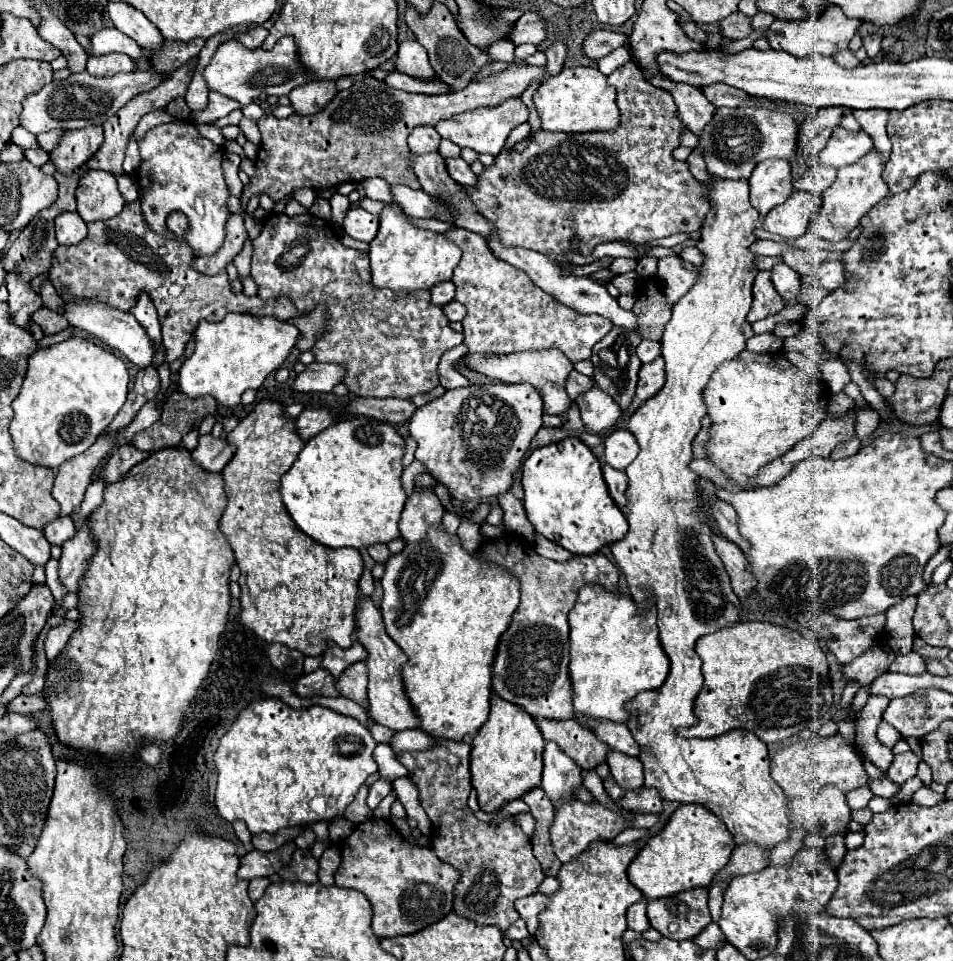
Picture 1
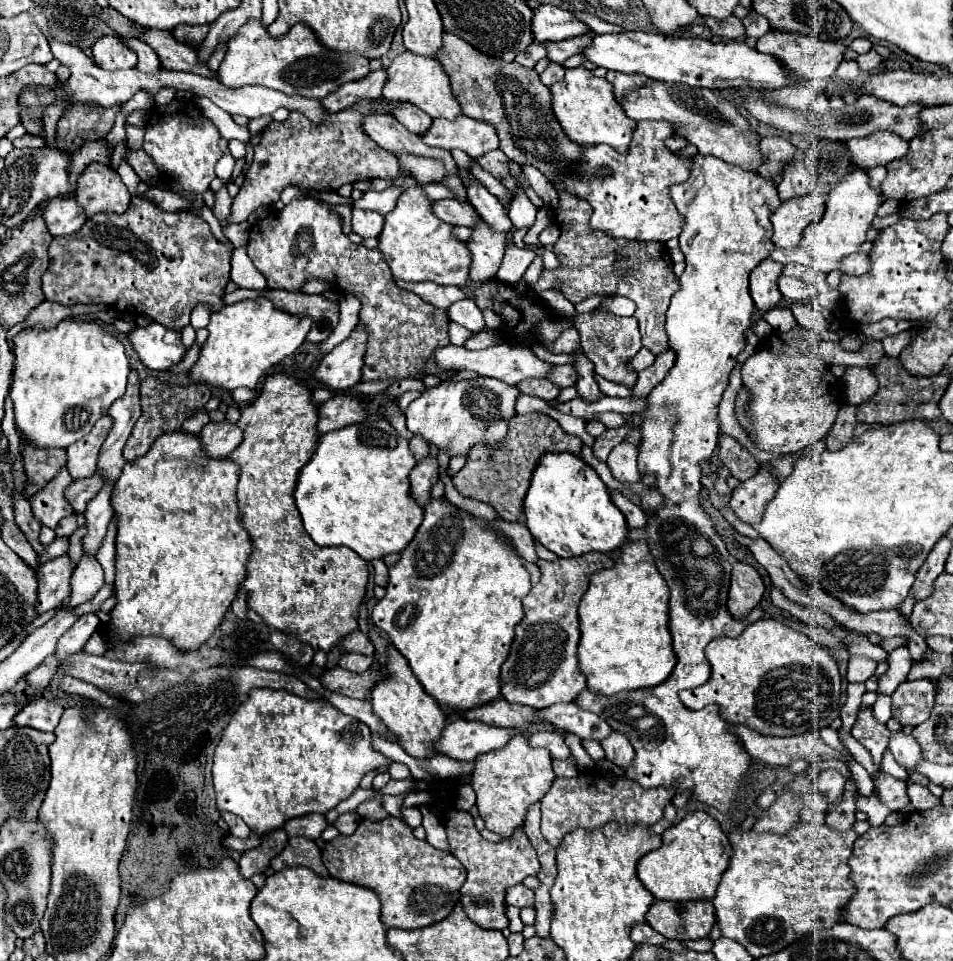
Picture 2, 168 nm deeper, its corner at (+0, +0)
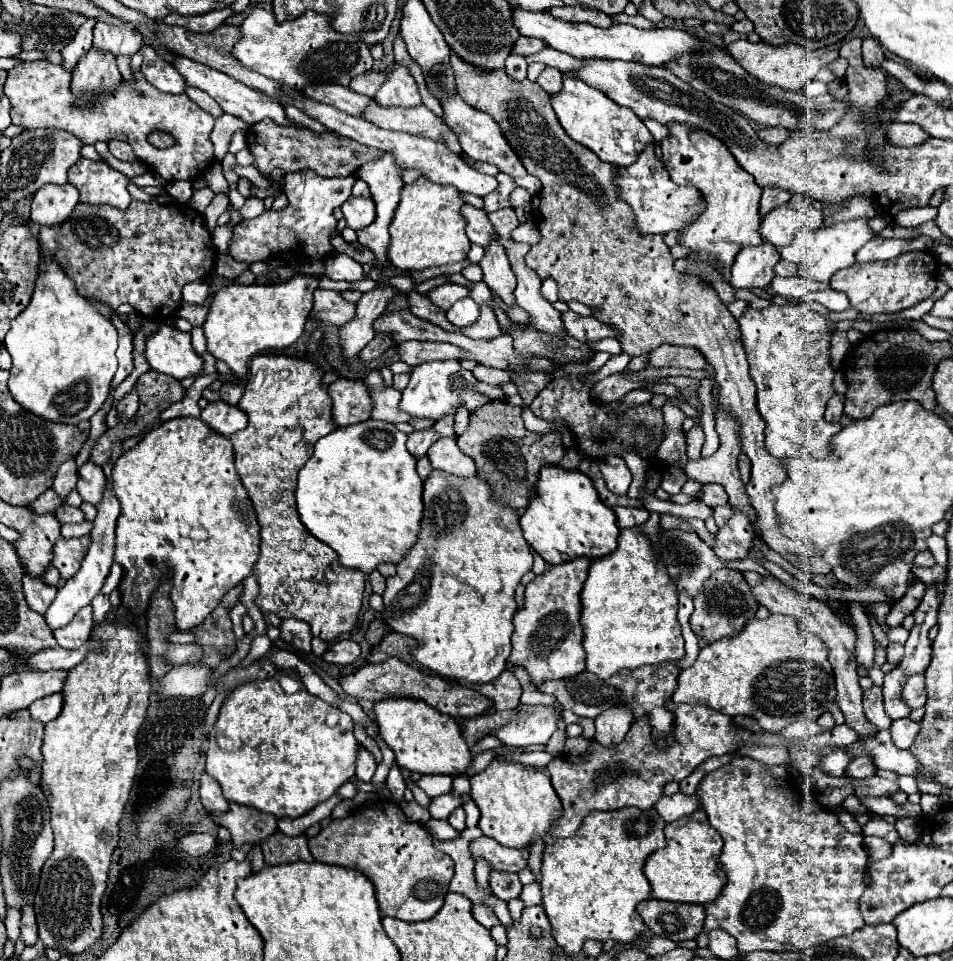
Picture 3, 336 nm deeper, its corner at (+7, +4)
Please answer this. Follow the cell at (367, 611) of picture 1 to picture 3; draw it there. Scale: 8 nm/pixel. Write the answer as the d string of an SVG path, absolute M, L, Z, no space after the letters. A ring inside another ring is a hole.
M385 698L373 706L381 738L395 752L401 768L417 774L463 774L471 764L471 748L465 744L457 720L435 712L429 704L417 698Z

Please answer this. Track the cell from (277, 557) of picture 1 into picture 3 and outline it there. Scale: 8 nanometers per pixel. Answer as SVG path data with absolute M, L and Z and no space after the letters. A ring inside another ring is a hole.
M255 356L245 394L237 404L247 414L249 426L233 434L231 442L237 474L253 500L261 526L261 554L253 568L259 582L255 604L261 612L303 620L311 626L311 636L333 642L357 622L365 574L341 566L337 552L311 536L297 520L297 508L293 508L293 488L297 488L299 470L311 458L315 442L335 430L335 424L331 424L331 400L321 376L323 372L315 364L299 358Z

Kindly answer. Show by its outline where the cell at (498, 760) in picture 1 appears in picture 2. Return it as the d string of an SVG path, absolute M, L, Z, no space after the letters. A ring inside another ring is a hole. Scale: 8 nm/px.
M514 736L504 748L478 756L474 764L472 786L476 790L478 812L486 822L486 830L502 838L510 838L512 832L524 824L528 808L544 798L556 778L550 764L550 752L546 748L530 748L526 736Z

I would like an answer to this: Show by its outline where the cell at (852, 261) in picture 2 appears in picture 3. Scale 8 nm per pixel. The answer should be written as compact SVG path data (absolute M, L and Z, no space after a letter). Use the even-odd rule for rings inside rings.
M921 236L915 242L909 240L887 240L887 238L871 238L857 254L855 254L855 262L863 264L863 262L873 262L873 260L889 260L893 256L899 256L901 252L907 252L909 248L925 248L925 236Z

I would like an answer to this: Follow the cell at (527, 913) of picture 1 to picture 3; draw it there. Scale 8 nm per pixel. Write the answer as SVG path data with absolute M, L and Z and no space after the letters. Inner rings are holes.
M491 872L489 884L491 884L495 896L499 900L505 900L505 902L509 902L513 898L519 898L521 888L523 888L517 874L509 874L509 872Z

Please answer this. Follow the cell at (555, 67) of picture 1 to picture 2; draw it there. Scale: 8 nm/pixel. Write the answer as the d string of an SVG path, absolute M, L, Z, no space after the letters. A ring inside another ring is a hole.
M550 62L548 68L540 74L540 80L546 86L552 86L552 84L556 84L562 78L564 78L564 68L562 68L562 64L556 64L556 62Z

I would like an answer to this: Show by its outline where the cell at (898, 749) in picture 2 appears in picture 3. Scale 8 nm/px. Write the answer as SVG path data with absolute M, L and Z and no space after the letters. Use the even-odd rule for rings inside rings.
M901 718L891 724L891 740L897 748L911 748L917 732L919 732L919 724L909 722L907 718Z

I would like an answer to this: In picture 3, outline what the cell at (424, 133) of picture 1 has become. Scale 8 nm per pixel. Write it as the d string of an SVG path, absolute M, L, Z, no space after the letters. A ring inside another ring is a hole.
M393 62L391 66L387 66L387 72L389 72L389 76L387 76L385 84L375 94L377 104L381 104L385 108L393 108L393 106L415 108L415 106L423 104L417 84L405 66Z

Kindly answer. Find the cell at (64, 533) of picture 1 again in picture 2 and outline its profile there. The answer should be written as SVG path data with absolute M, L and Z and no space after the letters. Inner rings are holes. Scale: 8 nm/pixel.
M72 514L72 516L64 518L64 520L60 520L60 524L58 524L58 528L54 532L56 532L56 536L70 536L76 528L78 528L76 514Z

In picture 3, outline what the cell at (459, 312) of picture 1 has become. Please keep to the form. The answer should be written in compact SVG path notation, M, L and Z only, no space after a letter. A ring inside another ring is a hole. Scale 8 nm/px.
M471 298L457 300L449 310L447 310L447 320L455 326L469 326L477 320L479 316L479 306Z

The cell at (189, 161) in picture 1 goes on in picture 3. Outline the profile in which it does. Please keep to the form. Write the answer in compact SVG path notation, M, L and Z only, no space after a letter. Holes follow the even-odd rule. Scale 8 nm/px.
M37 60L37 62L23 62L19 66L15 66L13 70L9 70L7 82L5 82L5 96L11 102L11 120L17 126L23 128L55 128L55 130L67 130L71 132L75 138L79 138L83 144L95 144L95 142L109 142L109 140L125 140L133 146L133 152L137 154L137 158L141 162L145 162L153 172L161 174L165 180L195 180L199 178L209 164L213 164L213 144L211 144L211 130L215 124L215 118L201 110L187 94L165 94L165 92L157 92L157 88L153 88L151 84L147 84L145 76L141 76L141 72L135 72L135 86L127 86L125 82L109 96L103 96L99 100L99 104L95 104L93 108L77 108L73 104L73 94L69 90L71 84L71 74L63 68L63 66L55 66L47 60ZM153 132L165 132L169 136L173 136L175 144L171 148L165 150L157 150L153 148L147 138Z

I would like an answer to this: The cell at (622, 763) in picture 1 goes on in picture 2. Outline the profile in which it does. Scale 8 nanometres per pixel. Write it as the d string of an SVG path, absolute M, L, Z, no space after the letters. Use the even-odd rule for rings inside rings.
M614 730L614 732L612 732L608 738L604 738L600 744L602 744L604 752L606 752L606 758L608 758L610 762L614 762L616 766L626 768L626 766L632 764L632 760L634 760L634 748L632 748L628 736L624 736L622 732Z

